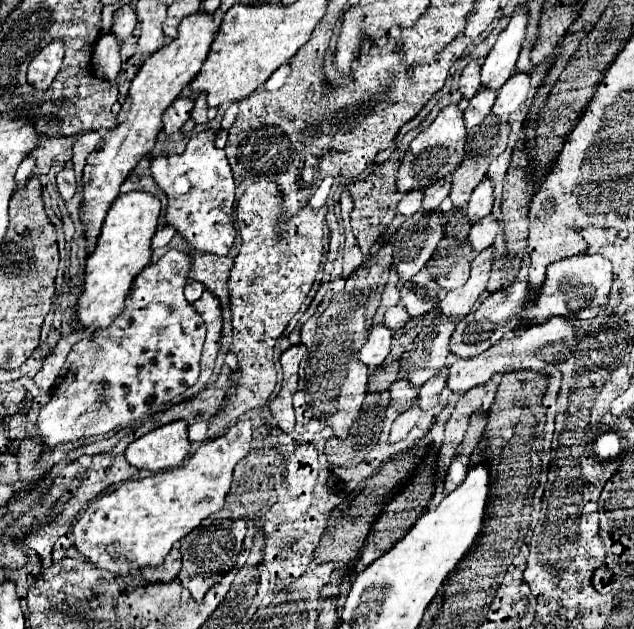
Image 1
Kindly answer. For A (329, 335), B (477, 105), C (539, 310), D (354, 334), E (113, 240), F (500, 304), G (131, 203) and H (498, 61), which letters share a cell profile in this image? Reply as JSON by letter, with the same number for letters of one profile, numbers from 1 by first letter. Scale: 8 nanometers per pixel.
{"A":1,"B":2,"C":3,"D":1,"E":4,"F":3,"G":4,"H":5}

